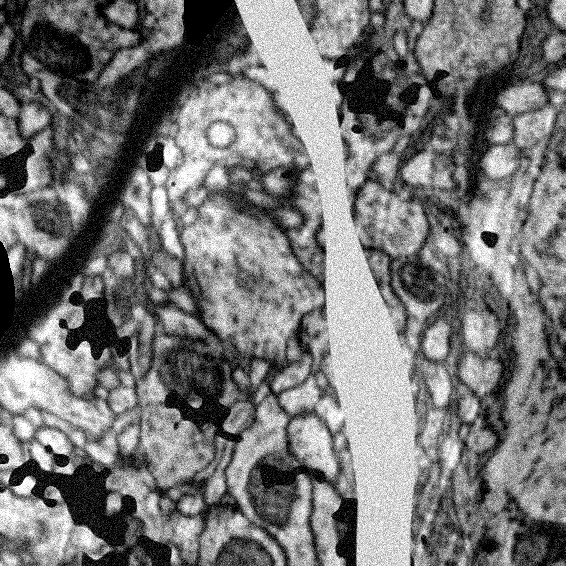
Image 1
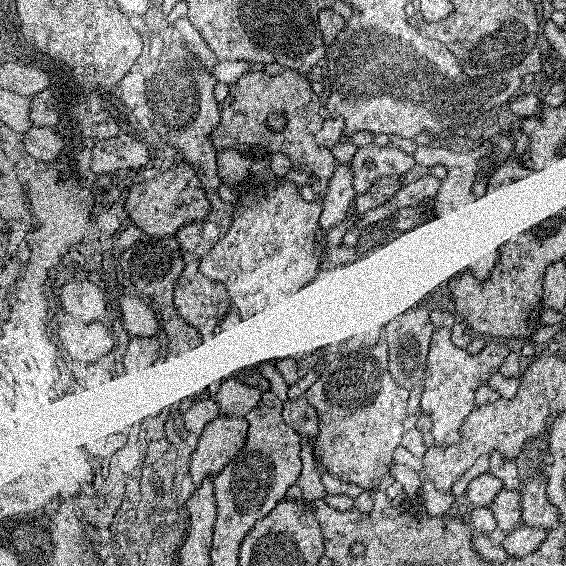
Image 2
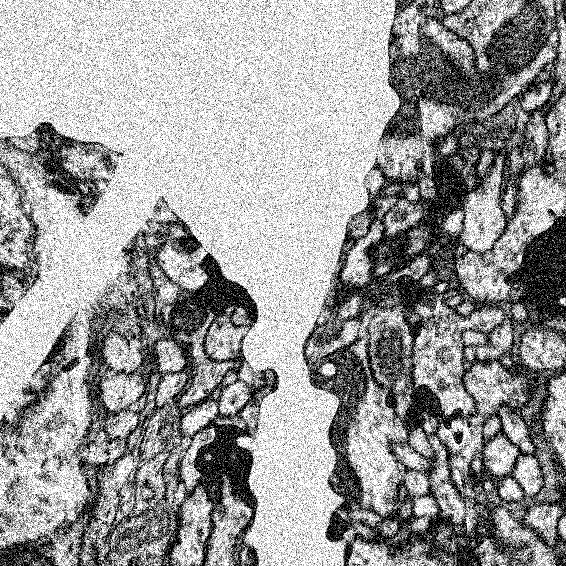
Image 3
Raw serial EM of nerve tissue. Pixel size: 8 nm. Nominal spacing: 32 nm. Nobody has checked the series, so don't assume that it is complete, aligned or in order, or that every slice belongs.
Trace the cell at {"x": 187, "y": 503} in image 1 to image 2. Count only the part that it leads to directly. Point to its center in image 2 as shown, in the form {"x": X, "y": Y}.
{"x": 340, "y": 503}

